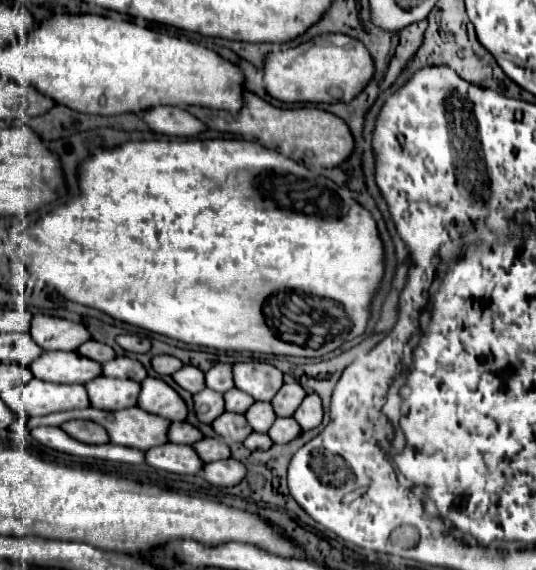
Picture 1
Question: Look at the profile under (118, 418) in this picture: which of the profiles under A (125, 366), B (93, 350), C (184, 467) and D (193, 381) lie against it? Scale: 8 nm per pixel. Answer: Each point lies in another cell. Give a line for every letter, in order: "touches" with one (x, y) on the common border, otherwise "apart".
A: apart
B: apart
C: touches (156, 446)
D: apart

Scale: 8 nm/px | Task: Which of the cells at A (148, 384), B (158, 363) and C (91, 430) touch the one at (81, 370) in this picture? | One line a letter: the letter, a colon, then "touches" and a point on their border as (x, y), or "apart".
A: apart
B: apart
C: apart

